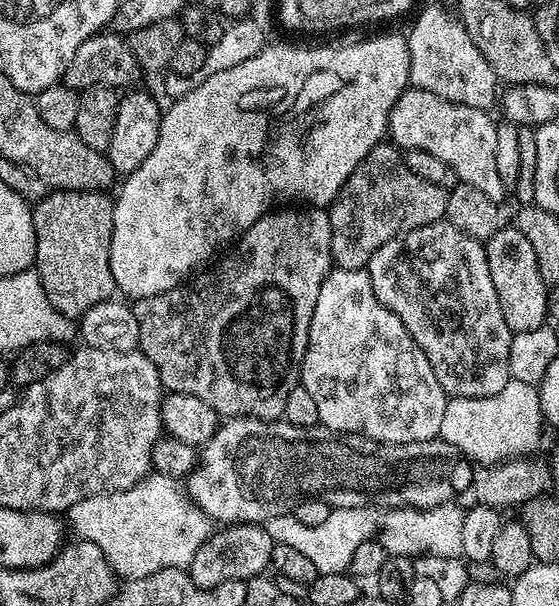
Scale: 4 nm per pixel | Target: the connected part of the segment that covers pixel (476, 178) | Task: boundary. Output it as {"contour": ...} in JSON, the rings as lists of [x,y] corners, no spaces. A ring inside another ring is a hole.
{"contour":[[[409,88],[390,112],[387,137],[391,145],[401,151],[421,150],[430,152],[430,156],[438,156],[442,164],[454,168],[459,181],[474,184],[474,188],[486,192],[490,200],[503,203],[506,187],[502,184],[502,176],[498,176],[494,157],[496,122],[492,116],[487,110],[442,100],[434,96],[434,92]]]}

